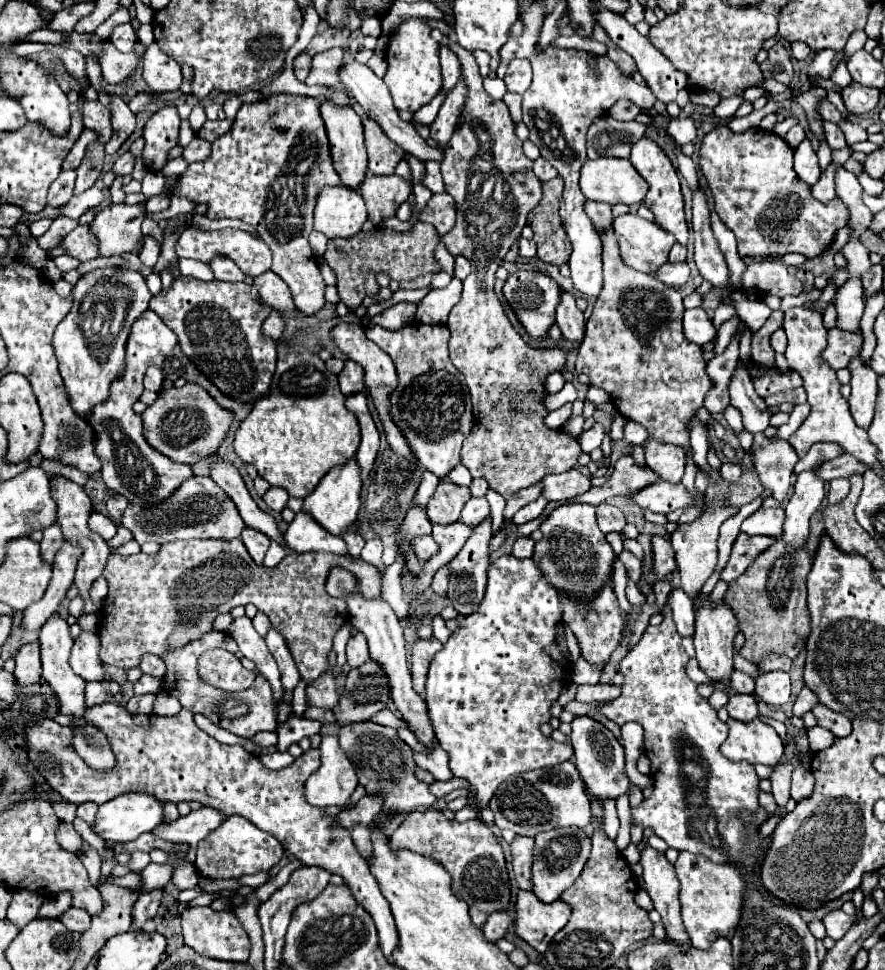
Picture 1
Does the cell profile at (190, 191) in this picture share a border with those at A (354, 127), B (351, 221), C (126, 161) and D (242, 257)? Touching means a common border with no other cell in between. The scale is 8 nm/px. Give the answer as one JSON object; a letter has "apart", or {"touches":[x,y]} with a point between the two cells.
{"A":{"touches":[328,143]},"B":{"touches":[316,201]},"C":"apart","D":{"touches":[269,249]}}

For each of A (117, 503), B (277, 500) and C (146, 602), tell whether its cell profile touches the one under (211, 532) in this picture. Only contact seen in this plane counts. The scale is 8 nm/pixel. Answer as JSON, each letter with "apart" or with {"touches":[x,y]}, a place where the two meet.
{"A":{"touches":[122,513]},"B":"apart","C":{"touches":[200,539]}}

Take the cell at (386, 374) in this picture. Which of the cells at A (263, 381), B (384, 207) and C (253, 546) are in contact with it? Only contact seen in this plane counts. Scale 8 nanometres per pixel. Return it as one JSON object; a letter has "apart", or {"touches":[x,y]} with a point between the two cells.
{"A":"apart","B":"apart","C":"apart"}

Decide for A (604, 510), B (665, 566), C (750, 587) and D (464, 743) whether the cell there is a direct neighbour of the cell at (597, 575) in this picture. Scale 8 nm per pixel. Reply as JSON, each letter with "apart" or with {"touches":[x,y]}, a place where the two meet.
{"A":{"touches":[597,521]},"B":"apart","C":"apart","D":{"touches":[544,575]}}

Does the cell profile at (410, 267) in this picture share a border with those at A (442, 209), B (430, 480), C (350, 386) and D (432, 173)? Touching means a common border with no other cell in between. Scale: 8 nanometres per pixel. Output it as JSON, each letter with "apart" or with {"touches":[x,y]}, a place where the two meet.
{"A":{"touches":[432,226]},"B":"apart","C":"apart","D":"apart"}

